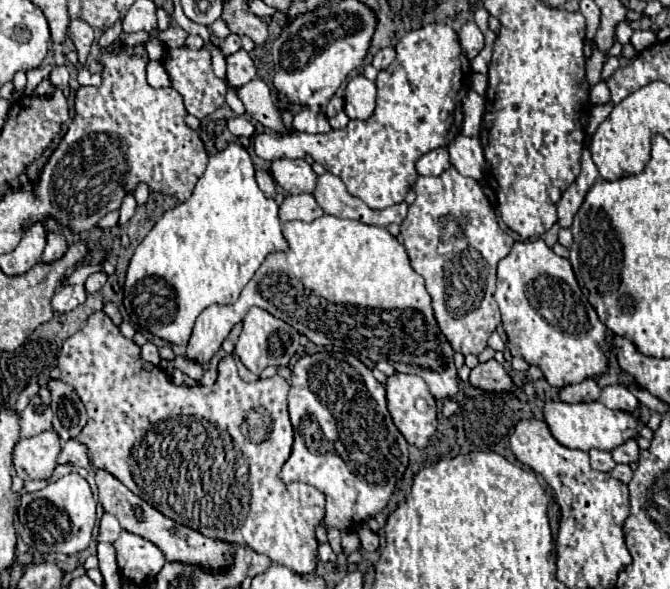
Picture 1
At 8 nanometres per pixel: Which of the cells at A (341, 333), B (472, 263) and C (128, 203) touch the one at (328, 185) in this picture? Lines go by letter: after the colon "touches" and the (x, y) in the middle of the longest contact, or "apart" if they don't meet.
A: touches (356, 220)
B: touches (406, 214)
C: apart

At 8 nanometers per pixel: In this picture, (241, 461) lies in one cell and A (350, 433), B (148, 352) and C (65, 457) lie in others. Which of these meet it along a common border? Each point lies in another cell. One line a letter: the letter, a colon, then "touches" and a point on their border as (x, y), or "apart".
A: touches (291, 453)
B: touches (145, 359)
C: touches (86, 449)

